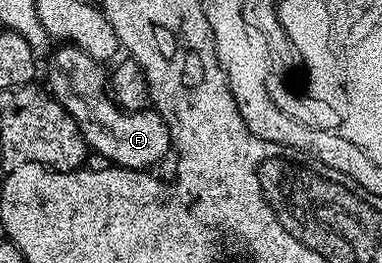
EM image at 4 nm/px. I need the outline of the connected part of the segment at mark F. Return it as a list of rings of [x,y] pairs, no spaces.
[[[75,47],[67,48],[60,49],[57,53],[55,50],[47,62],[48,92],[71,113],[93,154],[105,157],[108,160],[105,162],[122,169],[151,170],[166,155],[168,149],[172,148],[168,125],[151,108],[146,108],[141,113],[124,112],[109,94],[105,66]]]

